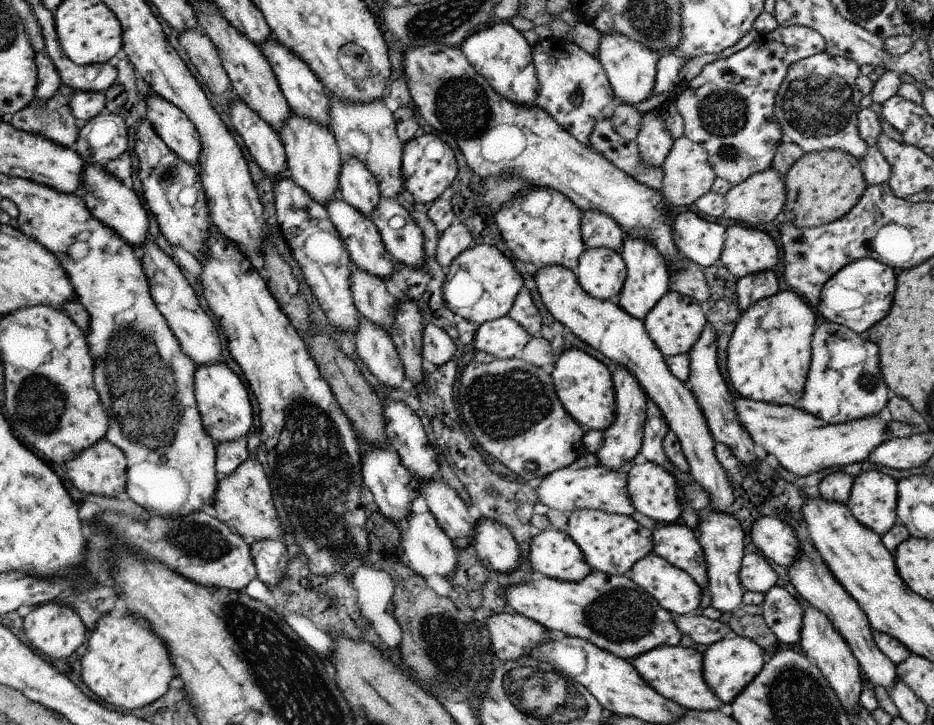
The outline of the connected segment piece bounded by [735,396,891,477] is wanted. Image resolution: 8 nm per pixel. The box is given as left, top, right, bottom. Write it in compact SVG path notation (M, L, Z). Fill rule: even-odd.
M736 396L735 407L740 422L752 440L762 444L767 454L774 454L787 471L799 477L824 468L842 468L853 462L866 461L878 446L891 438L886 429L887 422L879 414L830 424L799 405L779 405Z

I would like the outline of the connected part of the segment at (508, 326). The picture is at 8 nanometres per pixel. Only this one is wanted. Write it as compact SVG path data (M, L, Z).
M508 314L479 325L472 347L493 354L496 359L509 359L520 356L531 338L531 334Z

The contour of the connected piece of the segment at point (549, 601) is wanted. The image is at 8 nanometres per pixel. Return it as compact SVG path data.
M536 571L533 579L516 587L500 588L498 592L504 590L502 594L508 601L511 612L520 613L522 616L539 622L547 628L548 632L560 630L566 634L566 637L587 640L602 650L629 660L634 660L637 656L662 645L679 645L682 640L682 632L676 624L674 615L662 608L652 595L640 588L627 575L607 575L600 571L592 571L584 580L572 582L551 579Z

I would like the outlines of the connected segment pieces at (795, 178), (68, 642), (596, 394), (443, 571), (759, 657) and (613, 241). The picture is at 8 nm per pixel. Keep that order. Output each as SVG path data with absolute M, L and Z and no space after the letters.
M824 149L804 153L804 156L801 156L790 167L784 178L787 197L781 214L782 222L791 222L798 228L817 227L838 220L841 216L846 216L856 206L867 187L861 161L840 149Z
M54 601L39 605L23 618L23 627L32 644L32 650L36 649L40 654L46 654L50 658L66 658L72 656L78 646L86 640L86 626L80 620L80 616L70 606Z
M568 348L554 363L551 374L555 390L560 402L568 414L585 429L605 431L616 418L615 390L612 373L602 361L588 353L574 348Z
M430 511L424 514L411 512L400 526L400 533L404 561L417 575L424 578L430 578L432 574L445 577L457 570L459 563L456 548Z
M733 634L711 644L703 653L703 673L708 686L720 697L725 708L756 678L767 663L764 649L752 639Z
M587 210L581 218L581 235L587 248L609 248L620 252L626 234L624 229L607 214Z

